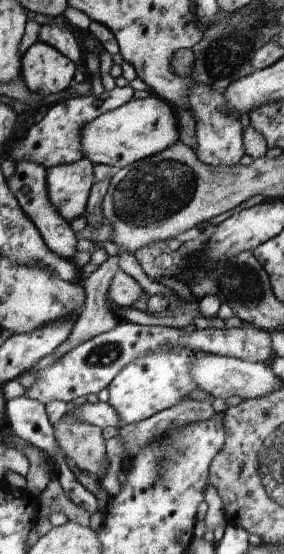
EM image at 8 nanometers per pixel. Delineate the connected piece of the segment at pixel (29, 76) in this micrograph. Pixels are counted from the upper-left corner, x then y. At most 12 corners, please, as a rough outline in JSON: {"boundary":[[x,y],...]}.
{"boundary":[[39,40],[24,54],[24,84],[52,99],[77,66]]}

